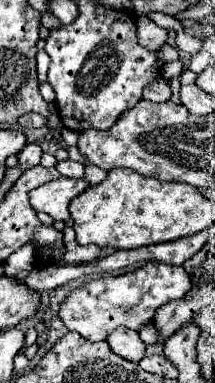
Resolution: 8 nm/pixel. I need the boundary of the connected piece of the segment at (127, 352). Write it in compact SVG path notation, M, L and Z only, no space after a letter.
M117 328L107 338L111 350L115 350L121 358L127 358L131 362L139 362L145 356L145 342L139 338L137 332L131 332L129 328Z

